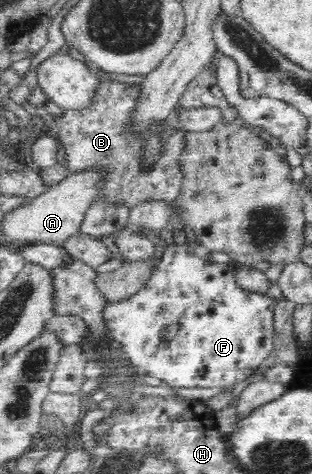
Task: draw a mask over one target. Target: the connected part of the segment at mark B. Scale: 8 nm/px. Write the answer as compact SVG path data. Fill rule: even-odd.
M103 81L100 83L97 101L88 109L63 111L60 116L53 117L42 108L35 108L31 102L23 102L22 106L31 115L39 116L52 136L57 138L65 148L65 160L69 165L69 174L75 174L83 169L105 169L107 184L95 198L107 198L115 203L127 203L133 208L138 202L147 199L165 199L169 205L179 194L182 174L178 165L178 156L182 149L184 132L166 130L164 122L151 126L141 138L132 138L125 133L124 128L128 121L130 110L133 108L139 95L138 85L118 81ZM155 131L165 133L165 154L153 162L151 172L140 172L138 158L144 140Z

